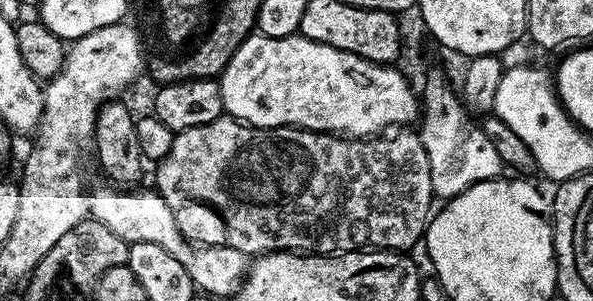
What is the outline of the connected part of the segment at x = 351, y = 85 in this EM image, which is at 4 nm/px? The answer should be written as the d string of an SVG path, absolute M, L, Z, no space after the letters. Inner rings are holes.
M255 32L240 44L236 56L232 56L228 68L220 75L222 109L227 115L238 118L234 120L251 128L274 130L278 126L299 126L301 130L342 136L346 131L346 102L362 98L362 78L370 78L370 62L352 52L301 36L269 38Z

